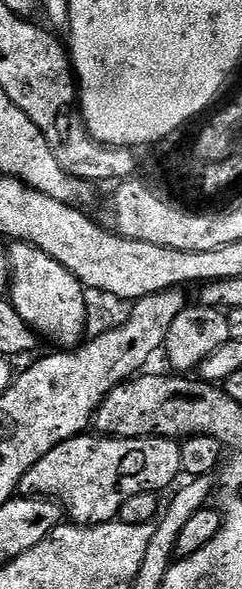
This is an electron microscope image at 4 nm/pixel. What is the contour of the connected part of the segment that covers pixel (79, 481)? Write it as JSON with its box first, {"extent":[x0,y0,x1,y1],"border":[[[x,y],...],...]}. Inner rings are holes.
{"extent":[22,437,181,525],"border":[[[70,437],[45,455],[23,477],[22,492],[58,501],[76,525],[116,520],[121,503],[138,493],[170,490],[181,477],[180,442],[170,437]]]}

